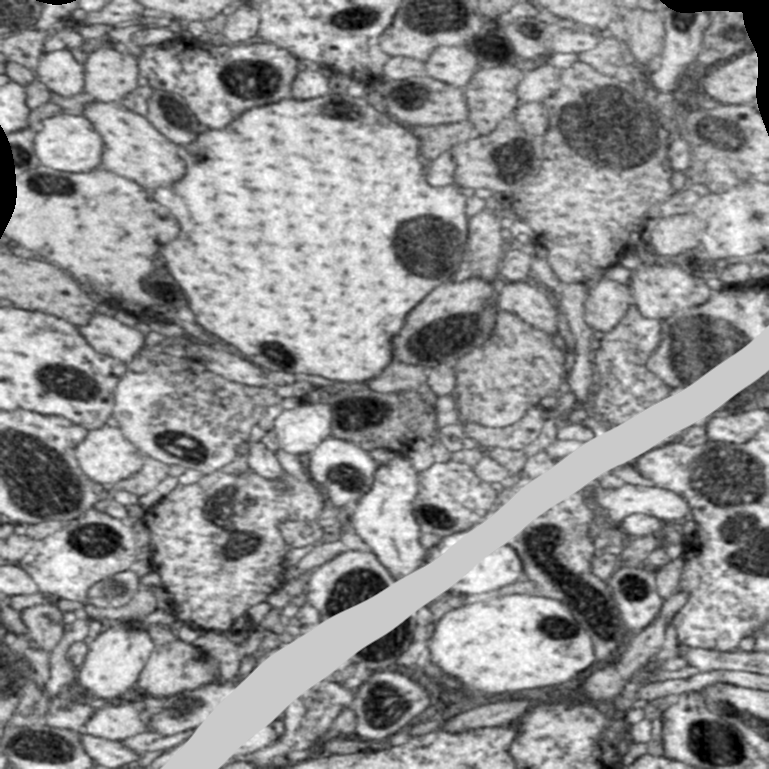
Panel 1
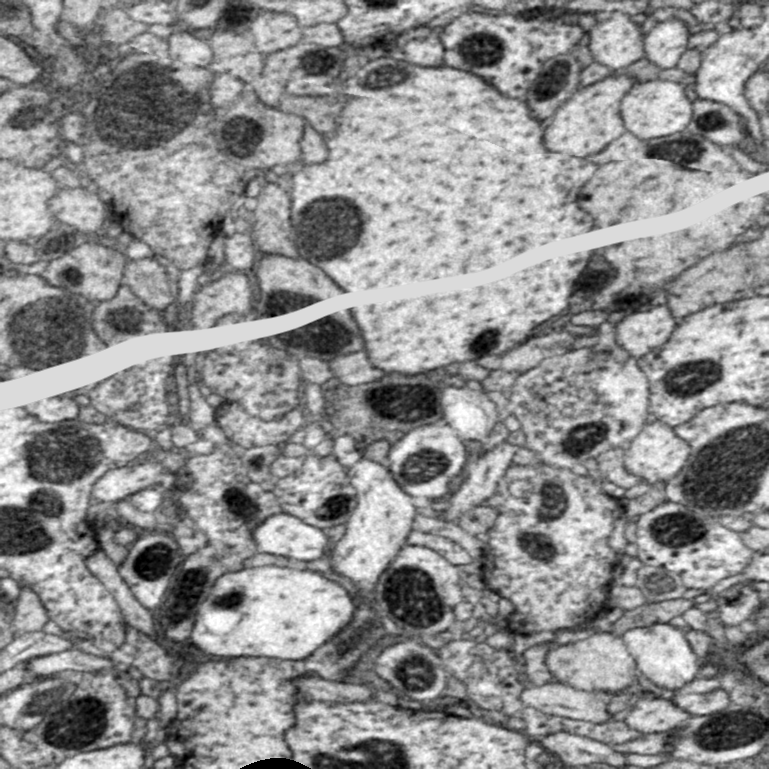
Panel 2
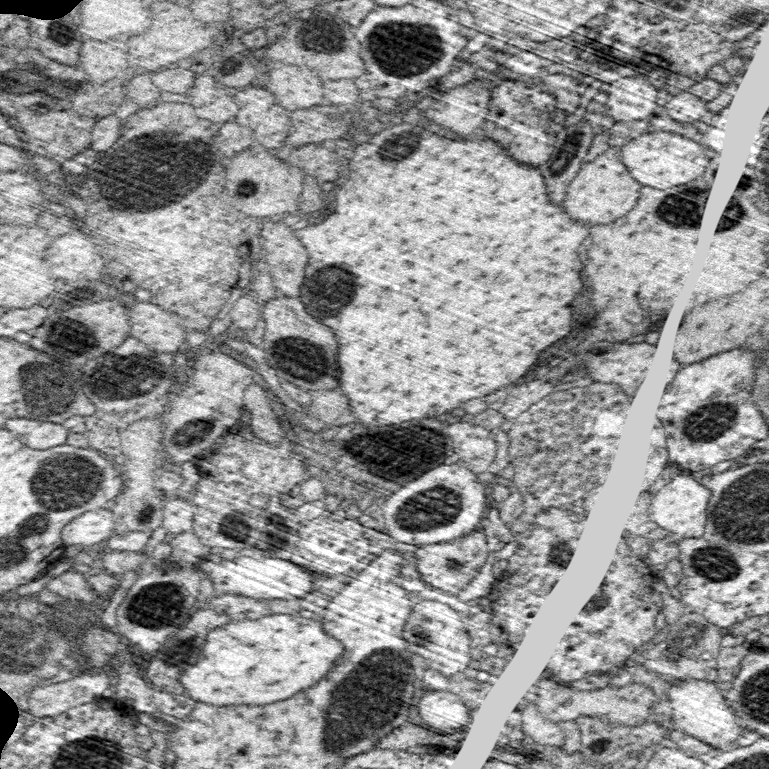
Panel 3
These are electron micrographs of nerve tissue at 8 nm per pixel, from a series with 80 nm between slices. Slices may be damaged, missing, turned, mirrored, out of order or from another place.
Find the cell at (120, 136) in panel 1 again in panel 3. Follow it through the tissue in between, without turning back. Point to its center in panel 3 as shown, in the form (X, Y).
(605, 189)

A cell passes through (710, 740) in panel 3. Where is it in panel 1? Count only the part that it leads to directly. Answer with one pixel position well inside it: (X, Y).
(114, 660)

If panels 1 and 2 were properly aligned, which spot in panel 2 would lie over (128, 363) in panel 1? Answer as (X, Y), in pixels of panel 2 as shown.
(636, 352)

